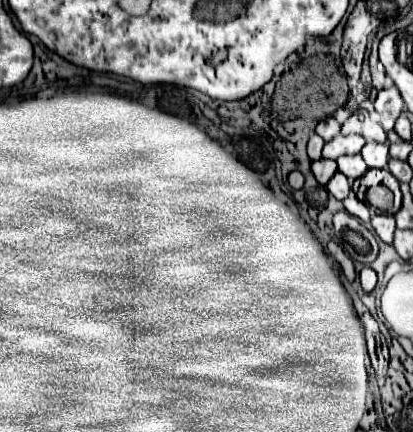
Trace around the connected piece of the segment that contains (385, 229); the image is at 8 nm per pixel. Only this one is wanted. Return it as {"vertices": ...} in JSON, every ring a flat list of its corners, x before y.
{"vertices":[[374,214,370,224,372,224,372,228,376,230,376,234,378,234,386,244,392,244,392,236,394,236,394,230,396,230,394,216,390,216,390,214]]}

